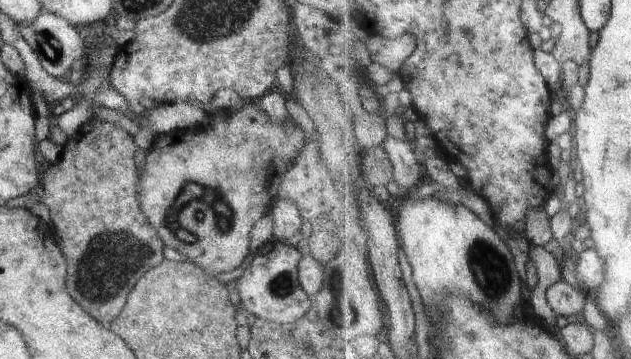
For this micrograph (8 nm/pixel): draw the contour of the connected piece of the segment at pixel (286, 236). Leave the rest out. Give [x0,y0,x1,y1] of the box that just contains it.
[270,201,303,247]

